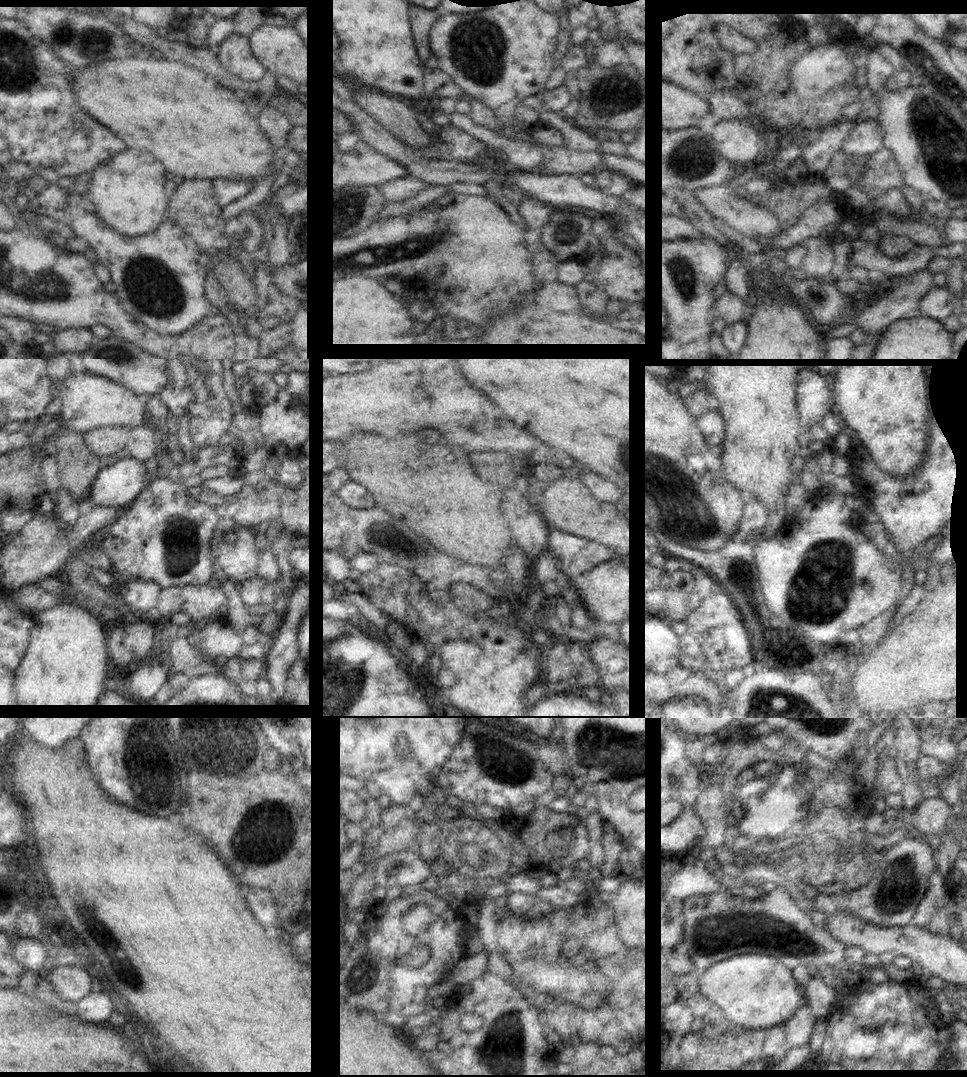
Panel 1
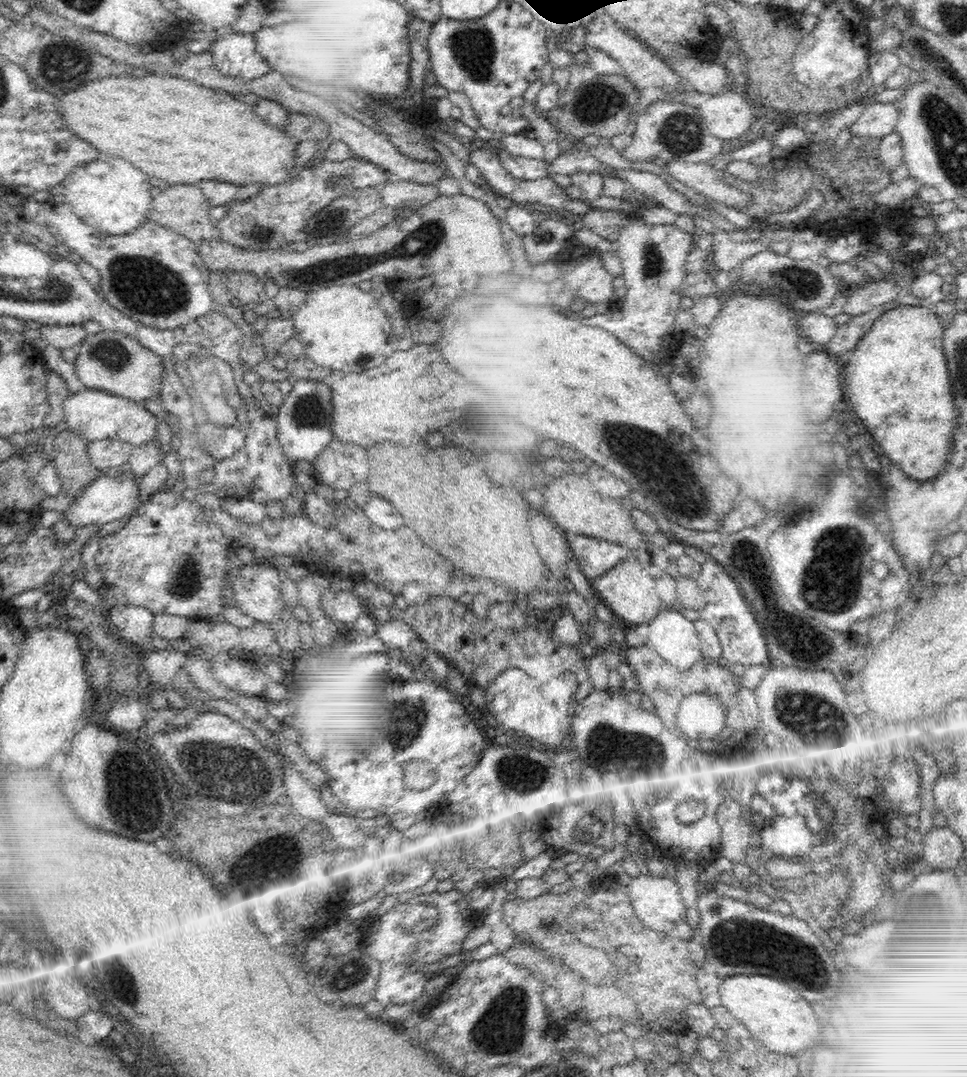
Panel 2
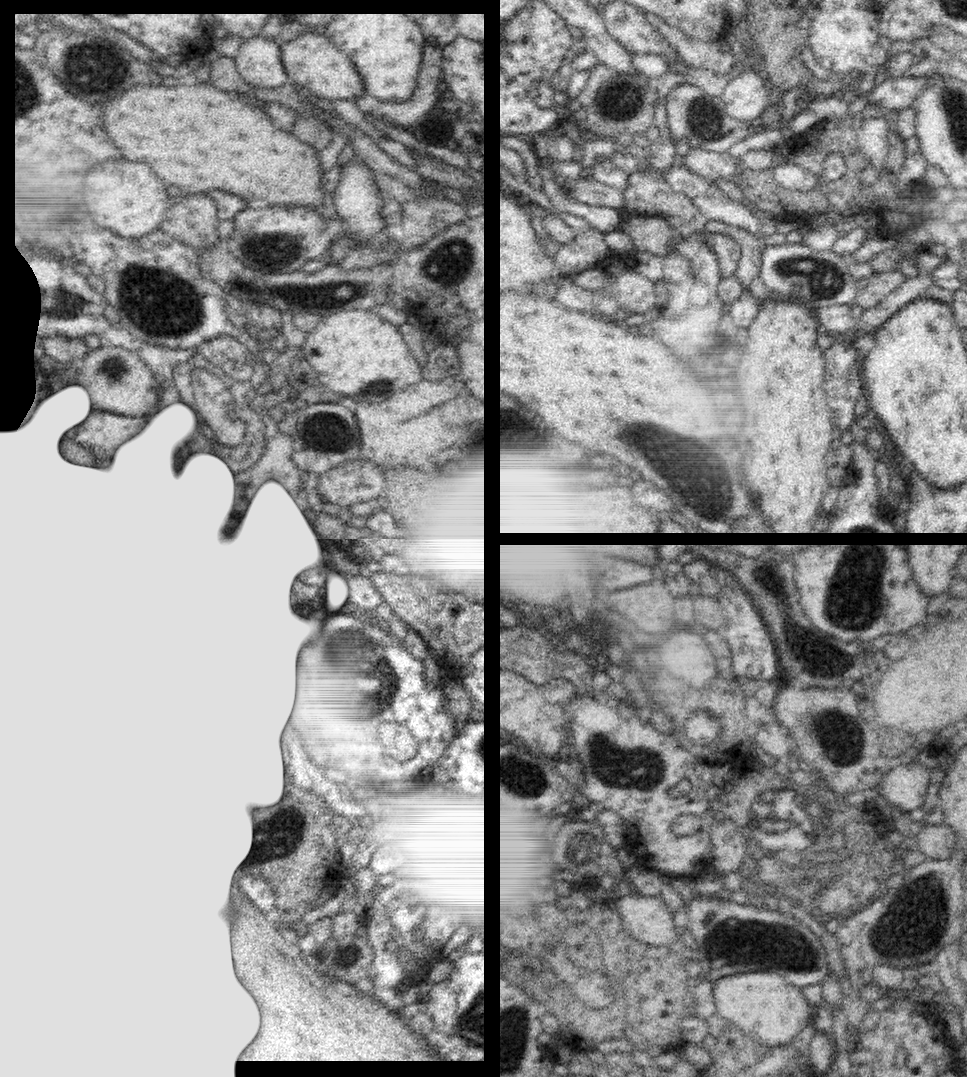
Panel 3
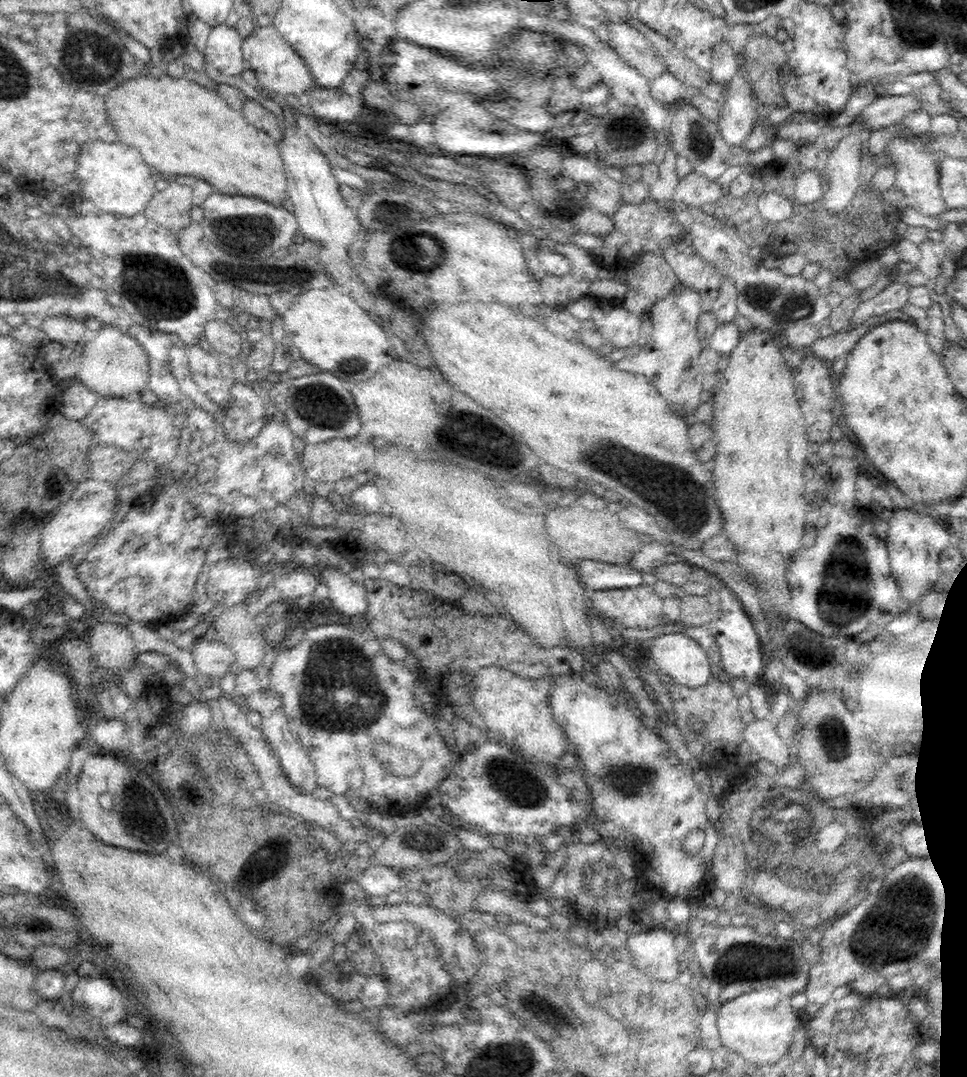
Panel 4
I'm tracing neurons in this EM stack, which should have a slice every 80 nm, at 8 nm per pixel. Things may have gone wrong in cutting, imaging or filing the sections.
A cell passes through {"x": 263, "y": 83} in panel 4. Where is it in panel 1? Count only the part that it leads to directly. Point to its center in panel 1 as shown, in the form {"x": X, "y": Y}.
{"x": 278, "y": 50}

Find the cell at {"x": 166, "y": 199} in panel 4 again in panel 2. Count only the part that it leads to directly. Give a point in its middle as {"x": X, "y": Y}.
{"x": 182, "y": 207}

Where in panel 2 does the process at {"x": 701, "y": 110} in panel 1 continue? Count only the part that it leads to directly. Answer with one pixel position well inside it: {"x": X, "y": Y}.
{"x": 658, "y": 82}

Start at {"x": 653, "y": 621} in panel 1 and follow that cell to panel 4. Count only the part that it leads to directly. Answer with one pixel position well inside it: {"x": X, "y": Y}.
{"x": 678, "y": 656}

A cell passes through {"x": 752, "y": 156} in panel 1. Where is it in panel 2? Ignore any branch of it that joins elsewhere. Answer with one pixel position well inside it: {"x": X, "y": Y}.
{"x": 726, "y": 114}

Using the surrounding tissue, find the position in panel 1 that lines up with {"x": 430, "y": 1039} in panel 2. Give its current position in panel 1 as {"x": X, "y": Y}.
{"x": 433, "y": 1052}

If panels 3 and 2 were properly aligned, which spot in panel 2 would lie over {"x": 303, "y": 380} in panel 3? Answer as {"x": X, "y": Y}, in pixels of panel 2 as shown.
{"x": 289, "y": 357}

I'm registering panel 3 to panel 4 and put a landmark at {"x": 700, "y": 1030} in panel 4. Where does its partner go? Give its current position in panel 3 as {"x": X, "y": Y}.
{"x": 690, "y": 997}

